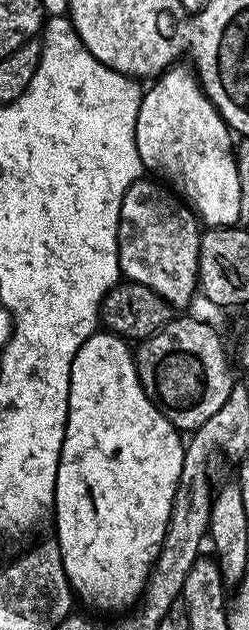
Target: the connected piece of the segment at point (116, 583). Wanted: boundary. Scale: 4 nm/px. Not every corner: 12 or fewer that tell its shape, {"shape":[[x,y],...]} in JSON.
{"shape":[[135,351],[75,353],[55,477],[73,594],[130,610],[161,552],[182,432]]}

